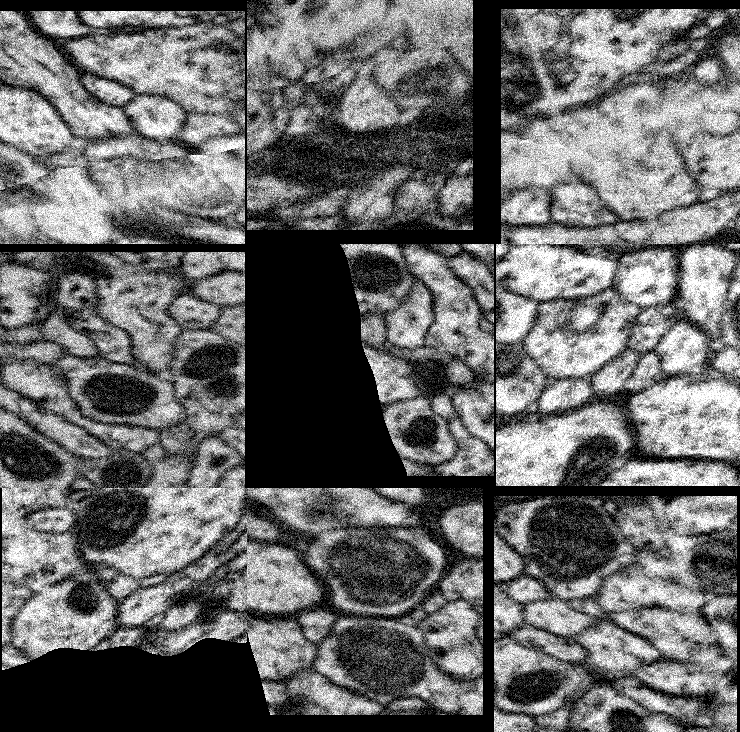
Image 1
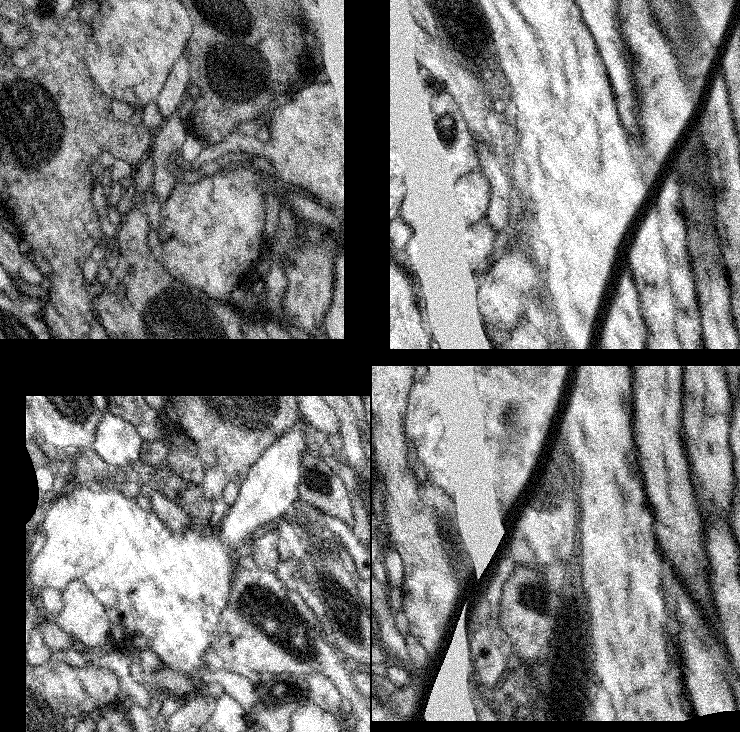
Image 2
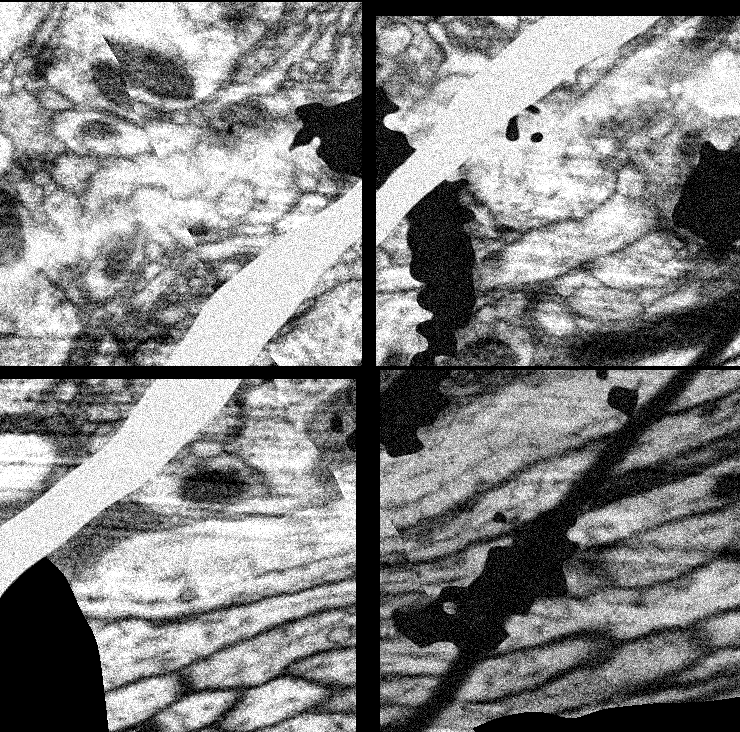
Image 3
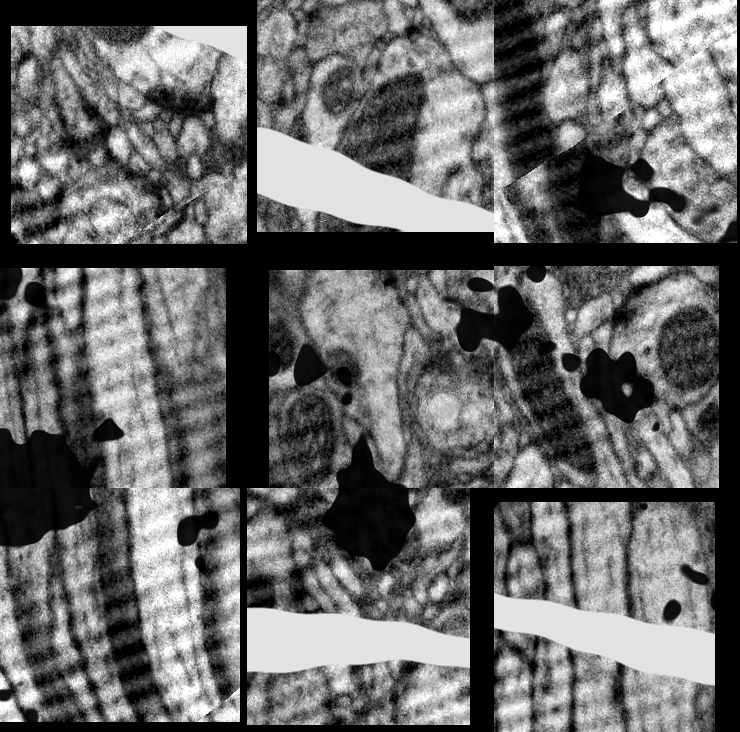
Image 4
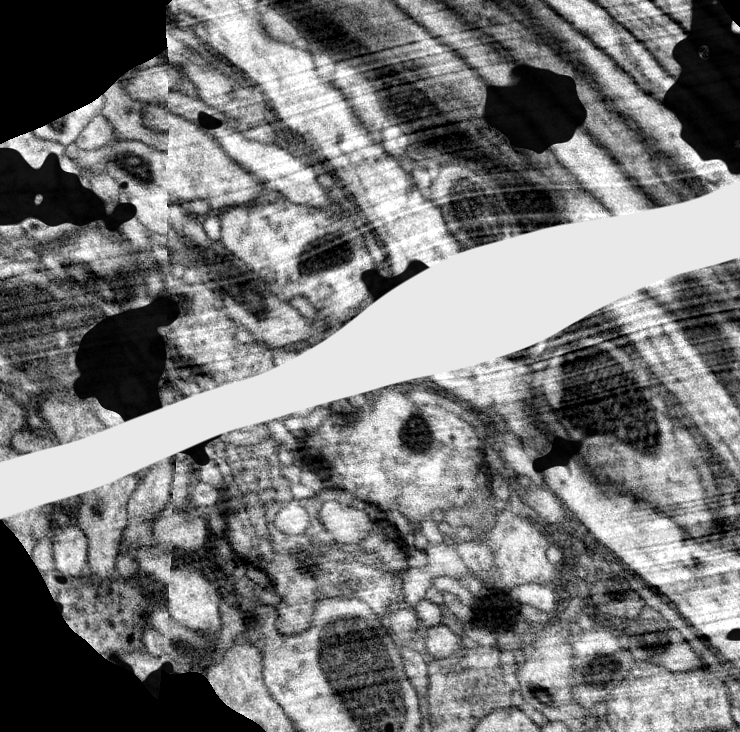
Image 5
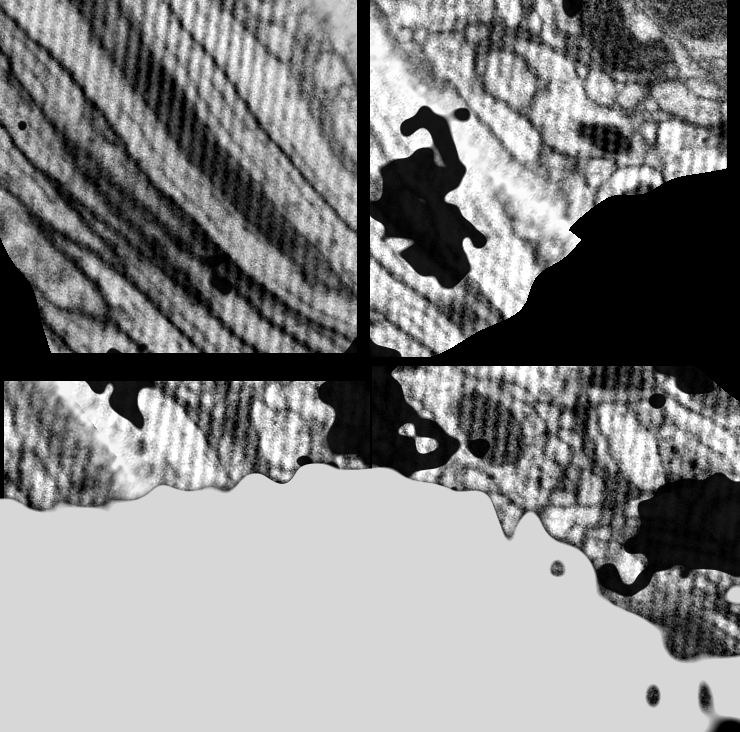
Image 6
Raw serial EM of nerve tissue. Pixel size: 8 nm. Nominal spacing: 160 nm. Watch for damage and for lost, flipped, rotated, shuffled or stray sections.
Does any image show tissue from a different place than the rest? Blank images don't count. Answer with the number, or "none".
1

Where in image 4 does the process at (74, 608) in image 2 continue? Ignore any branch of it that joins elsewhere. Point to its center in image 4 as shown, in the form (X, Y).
(234, 92)

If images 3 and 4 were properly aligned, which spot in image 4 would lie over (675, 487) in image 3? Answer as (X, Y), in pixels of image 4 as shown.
(78, 607)

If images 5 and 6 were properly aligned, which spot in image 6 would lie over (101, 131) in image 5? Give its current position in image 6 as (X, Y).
(601, 162)

